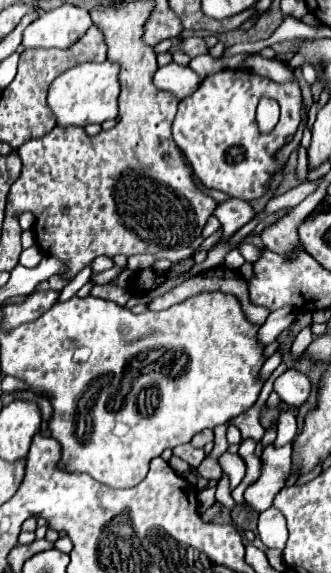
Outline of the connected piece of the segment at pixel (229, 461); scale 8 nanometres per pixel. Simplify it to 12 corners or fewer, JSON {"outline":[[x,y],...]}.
{"outline":[[224,452],[220,466],[230,476],[230,490],[242,482],[246,462],[238,454]]}

